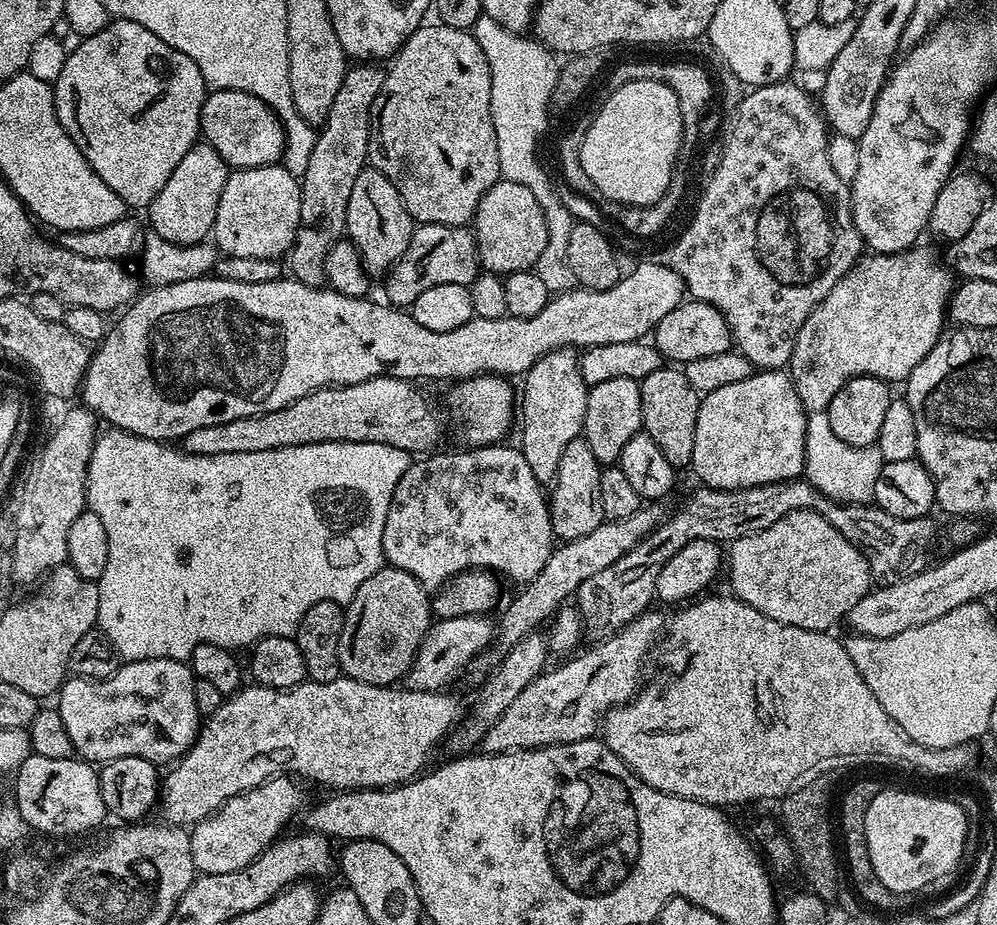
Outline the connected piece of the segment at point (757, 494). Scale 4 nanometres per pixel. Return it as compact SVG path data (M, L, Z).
M803 478L770 482L766 486L750 486L742 490L703 486L697 489L677 510L676 516L669 520L668 517L661 519L660 525L646 539L638 542L634 550L622 554L614 566L606 566L606 570L582 582L574 597L574 604L579 608L580 617L584 619L584 627L589 633L615 634L637 620L643 612L649 611L651 604L648 603L656 600L656 583L662 566L666 566L666 562L670 562L670 558L674 558L674 554L678 554L686 542L731 542L752 532L766 530L766 526L774 526L778 518L803 508L826 518L826 522L830 522L838 534L845 536L864 555L872 571L872 579L876 582L891 581L901 571L900 564L926 551L936 536L936 524L928 516L896 520L872 504L836 504Z

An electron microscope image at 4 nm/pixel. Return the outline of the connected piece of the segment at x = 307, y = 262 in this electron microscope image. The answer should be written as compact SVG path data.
M356 64L348 70L324 127L316 137L309 165L300 177L299 229L288 259L293 279L304 285L317 288L327 283L327 255L334 243L343 239L347 231L346 208L349 206L355 179L369 161L368 151L372 147L372 106L381 92L384 73L381 67L372 64Z

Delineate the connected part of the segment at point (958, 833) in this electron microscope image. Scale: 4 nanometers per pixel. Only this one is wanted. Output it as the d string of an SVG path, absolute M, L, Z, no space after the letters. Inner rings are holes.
M885 787L876 795L866 810L864 825L878 882L901 894L920 892L927 884L950 875L964 856L964 840L969 839L966 814L962 814L955 799L899 792L896 788Z

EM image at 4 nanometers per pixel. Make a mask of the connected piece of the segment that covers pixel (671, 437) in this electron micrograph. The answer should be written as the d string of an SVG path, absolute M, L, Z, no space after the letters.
M663 366L646 375L640 381L642 390L642 431L654 438L662 455L678 470L691 465L694 458L694 430L698 426L698 410L702 399L701 393L686 382L686 374L679 367Z

